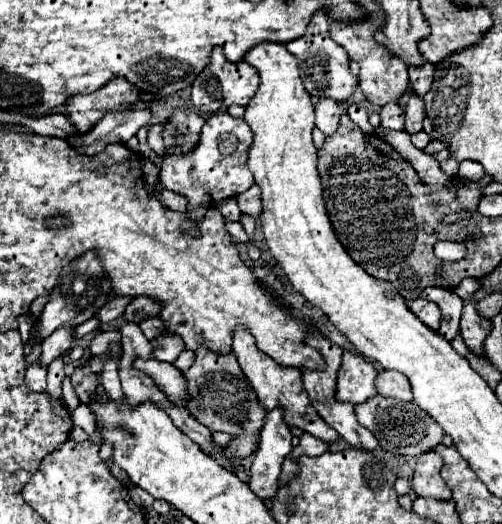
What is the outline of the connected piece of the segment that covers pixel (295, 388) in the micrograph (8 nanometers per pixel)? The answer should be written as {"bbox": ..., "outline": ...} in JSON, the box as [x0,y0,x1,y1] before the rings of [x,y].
{"bbox":[232,329,340,445],"outline":[[[236,329],[234,331],[234,343],[232,343],[232,353],[236,355],[240,367],[242,367],[242,373],[246,375],[246,379],[250,381],[252,389],[256,391],[258,395],[258,401],[260,405],[266,409],[266,411],[272,411],[276,407],[280,407],[284,411],[284,421],[290,425],[290,427],[298,427],[302,429],[304,433],[310,433],[318,439],[322,439],[324,443],[332,445],[340,439],[340,435],[328,427],[324,423],[324,419],[316,413],[316,409],[310,405],[310,399],[308,395],[304,393],[304,387],[302,387],[302,371],[296,369],[296,367],[282,367],[278,365],[274,359],[270,359],[266,353],[262,353],[256,345],[254,345],[254,339],[250,337],[250,333],[246,329]]]}

